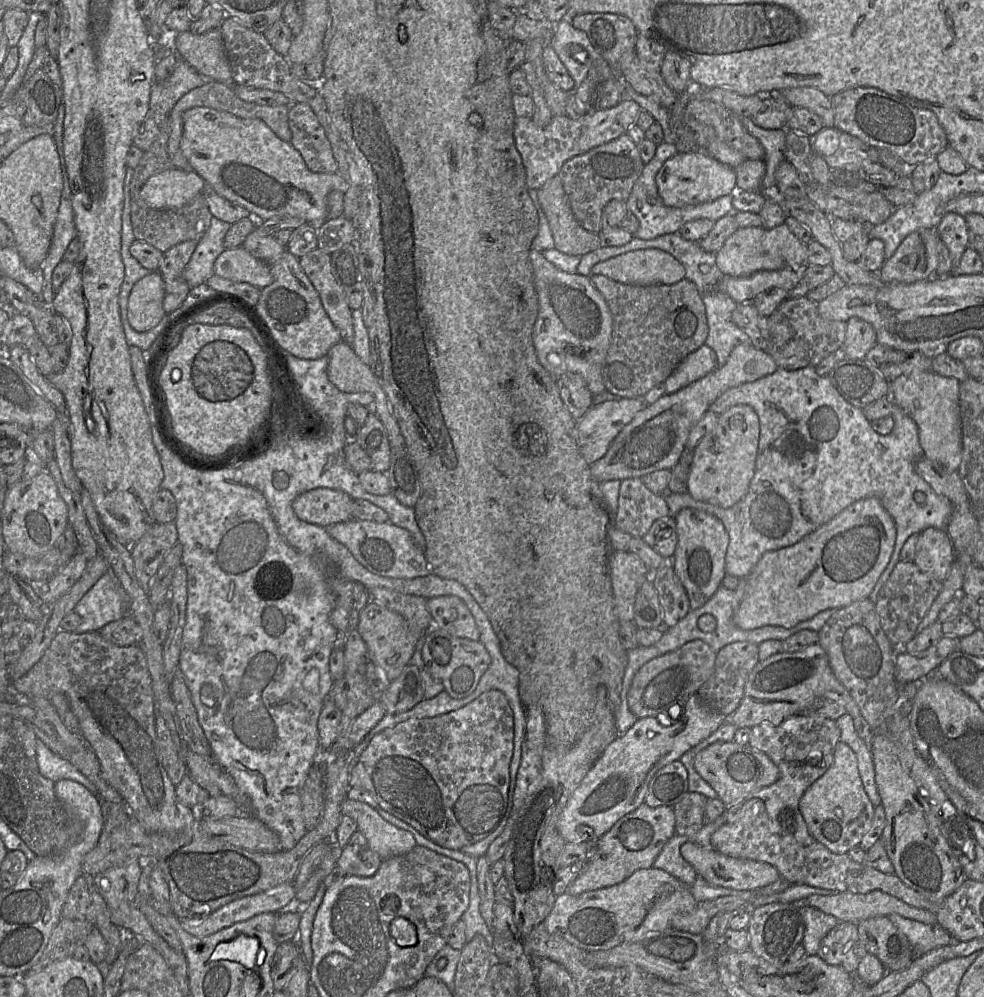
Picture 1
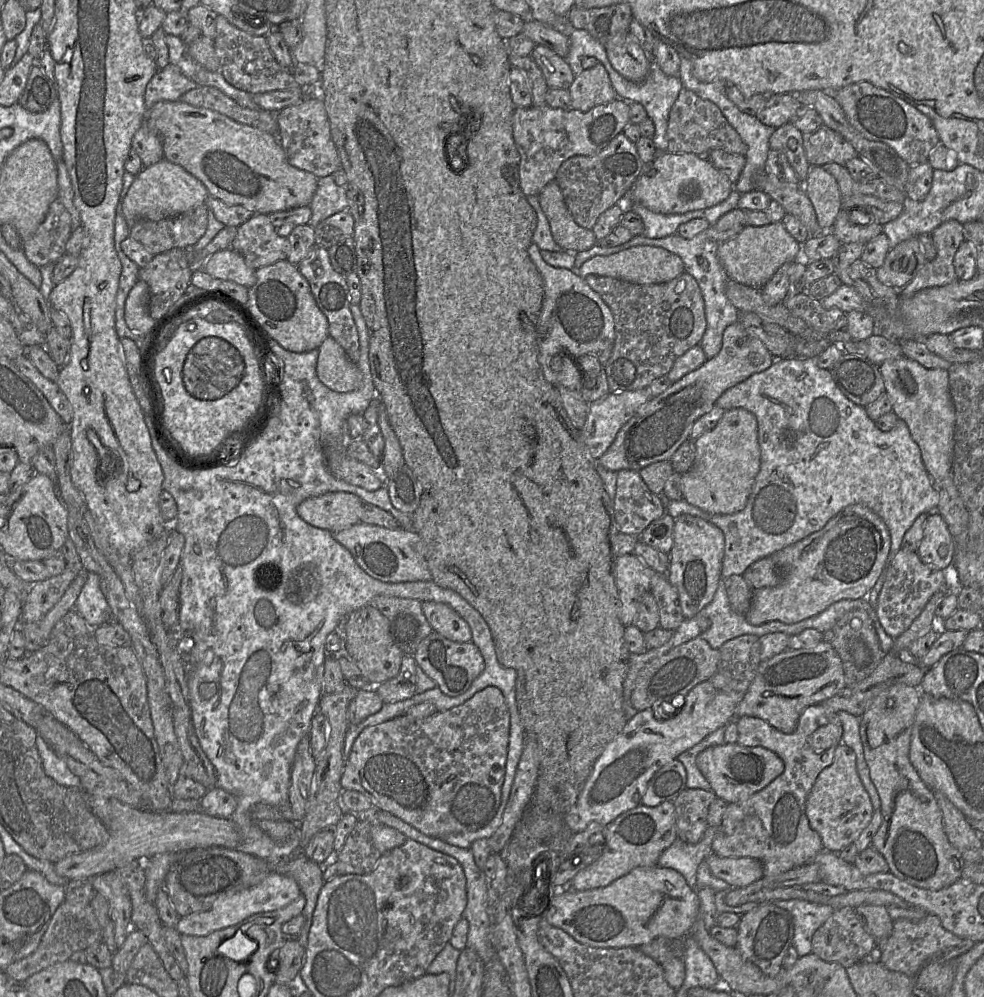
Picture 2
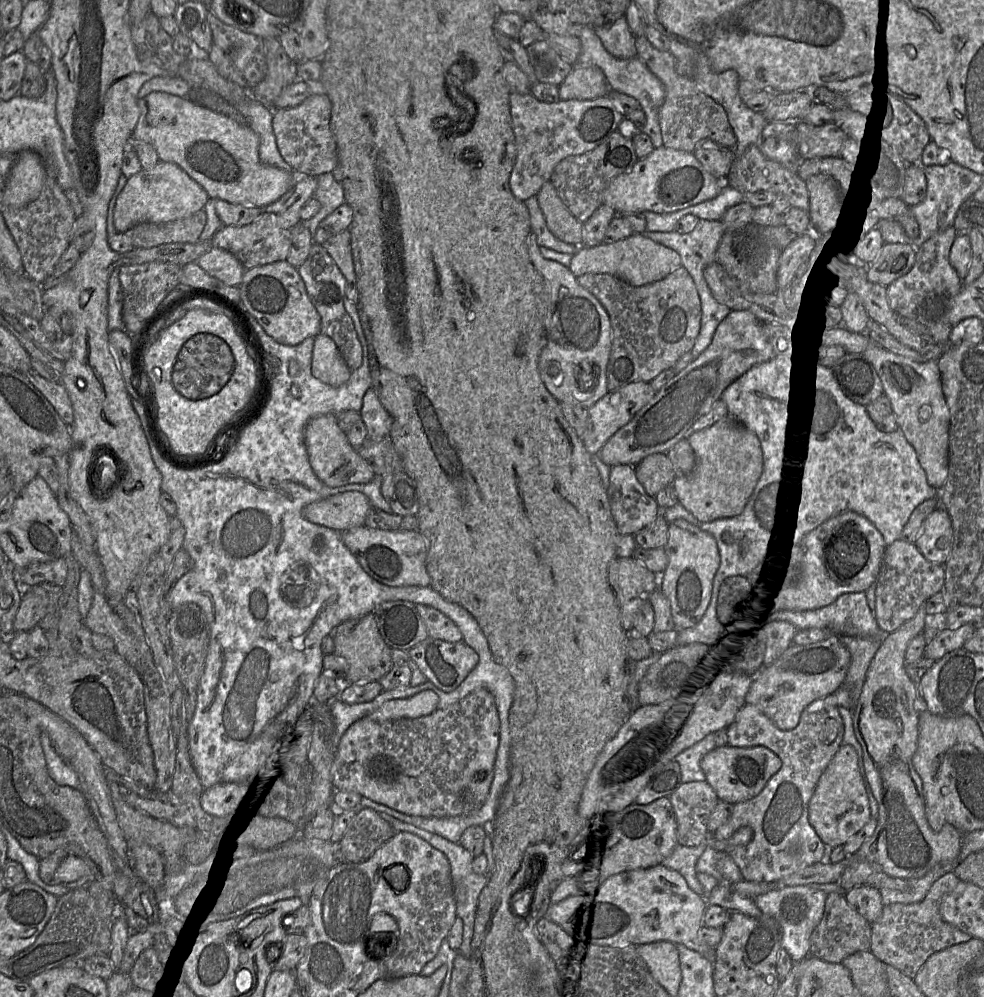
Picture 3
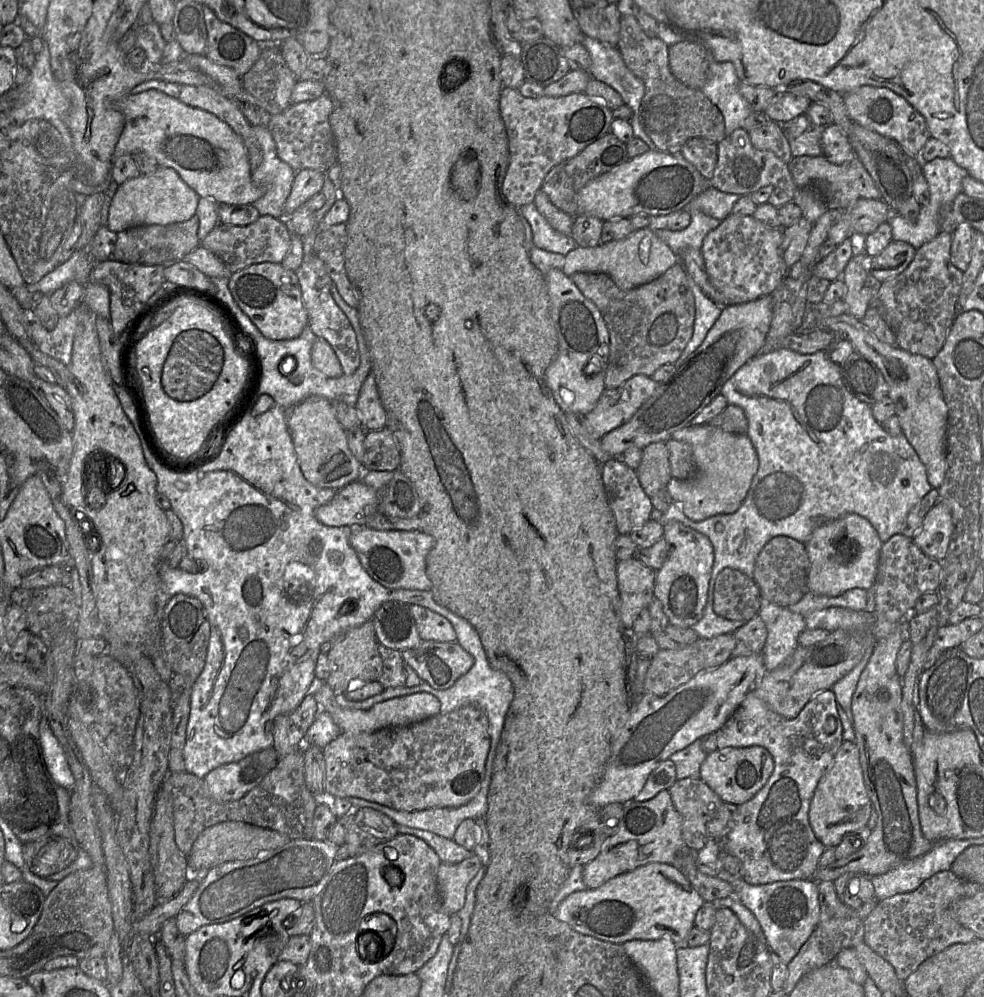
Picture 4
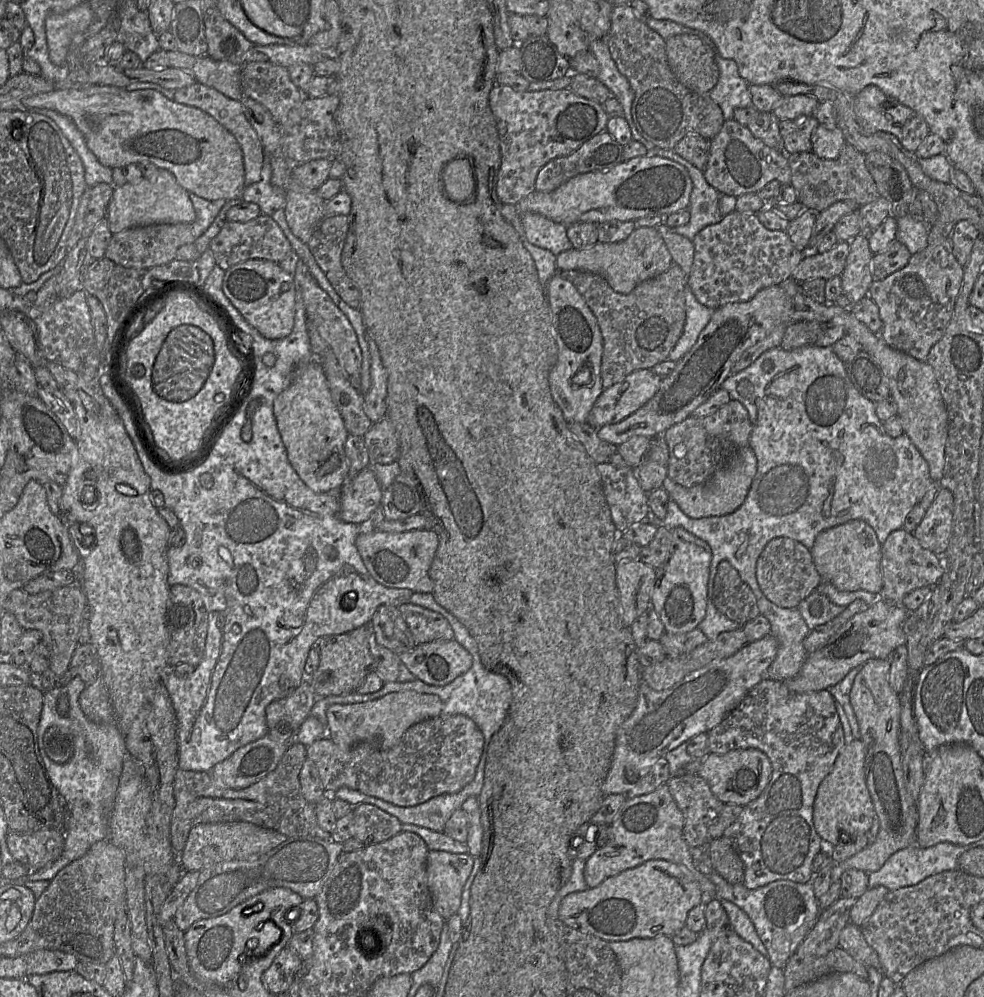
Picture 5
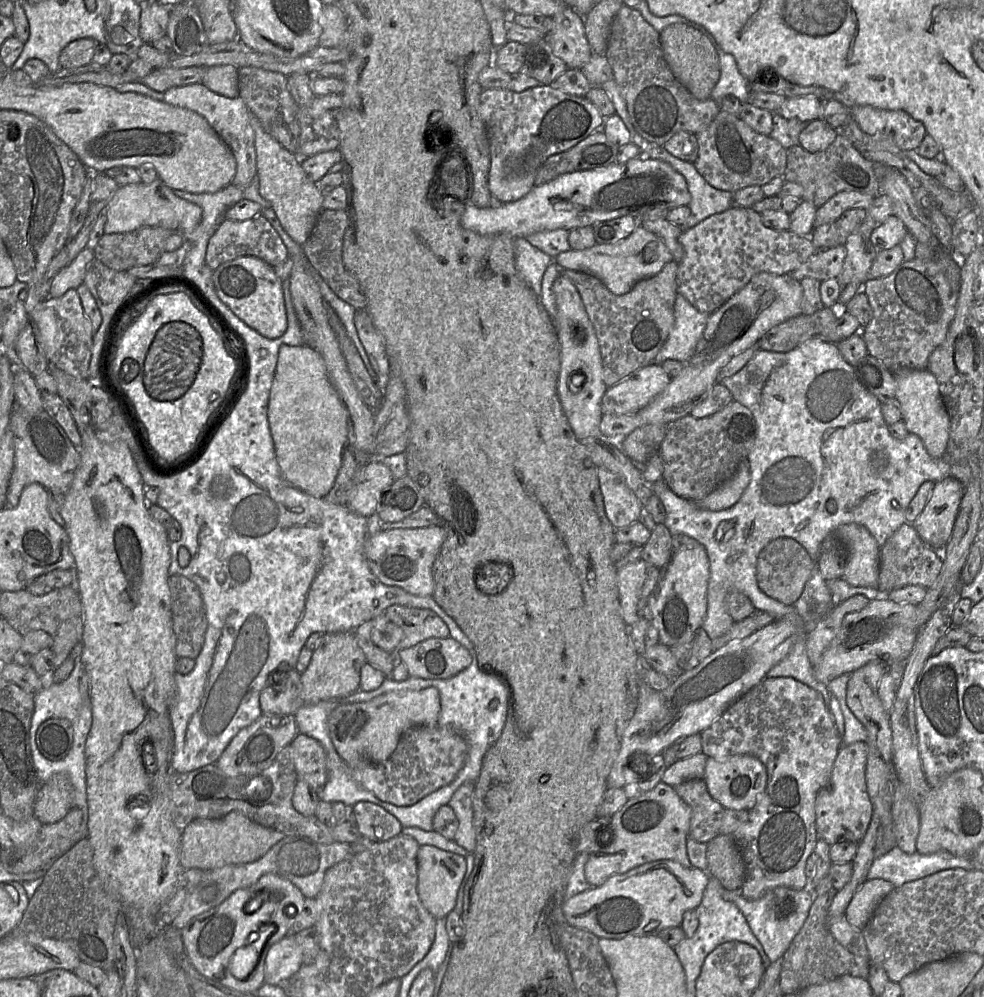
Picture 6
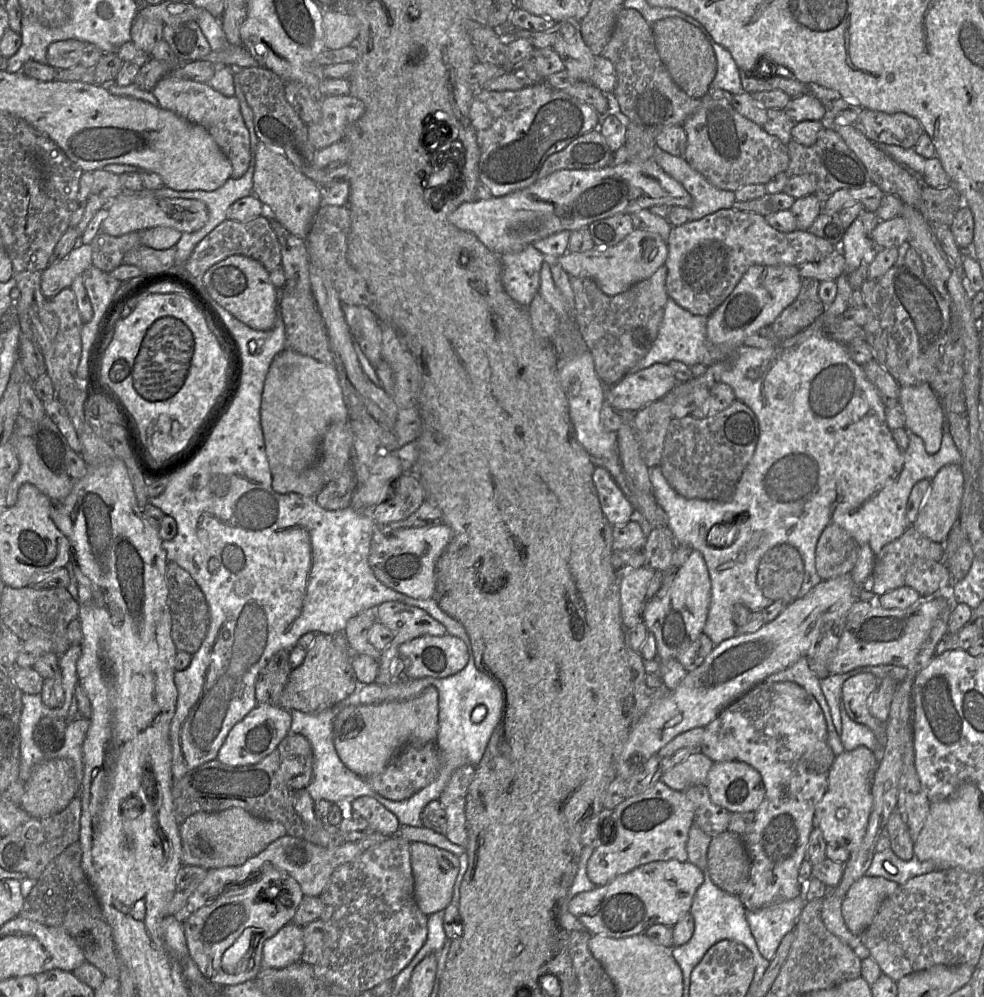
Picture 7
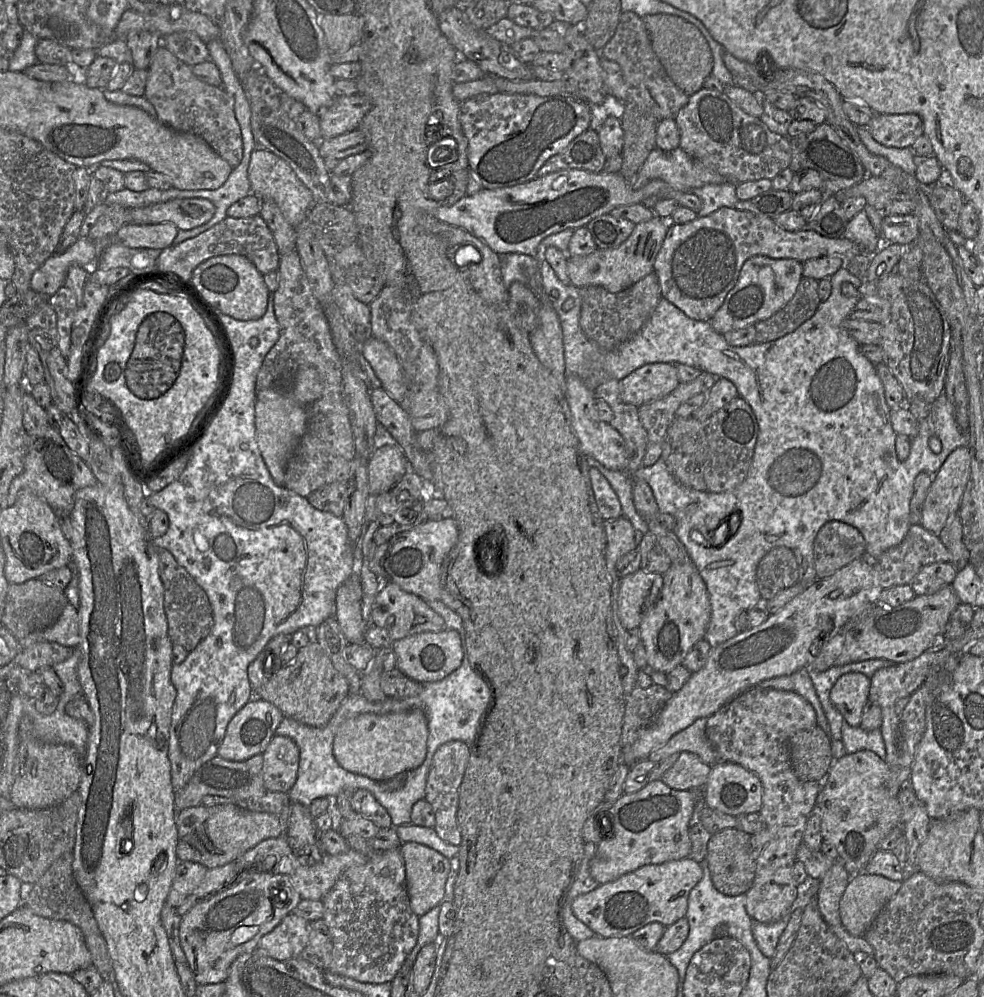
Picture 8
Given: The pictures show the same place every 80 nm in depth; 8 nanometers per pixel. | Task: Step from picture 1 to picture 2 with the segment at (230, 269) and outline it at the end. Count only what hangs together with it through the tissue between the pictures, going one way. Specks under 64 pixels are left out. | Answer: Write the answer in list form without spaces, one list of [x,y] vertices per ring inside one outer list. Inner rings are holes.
[[[232,249],[212,254],[203,263],[203,270],[214,278],[232,281],[247,288],[256,283],[256,270],[250,268],[245,259]]]

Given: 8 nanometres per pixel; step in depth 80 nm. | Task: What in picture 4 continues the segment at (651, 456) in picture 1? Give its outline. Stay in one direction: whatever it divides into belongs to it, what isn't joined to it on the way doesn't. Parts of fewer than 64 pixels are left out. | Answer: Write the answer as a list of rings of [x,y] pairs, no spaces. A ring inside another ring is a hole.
[[[765,295],[746,303],[722,307],[719,318],[708,331],[701,345],[666,380],[658,383],[653,395],[640,406],[628,422],[606,433],[601,438],[602,448],[610,454],[611,458],[620,458],[624,451],[630,447],[644,449],[654,442],[666,442],[671,439],[674,432],[689,426],[693,419],[720,394],[725,382],[741,366],[759,355],[772,318],[773,301],[771,295]]]

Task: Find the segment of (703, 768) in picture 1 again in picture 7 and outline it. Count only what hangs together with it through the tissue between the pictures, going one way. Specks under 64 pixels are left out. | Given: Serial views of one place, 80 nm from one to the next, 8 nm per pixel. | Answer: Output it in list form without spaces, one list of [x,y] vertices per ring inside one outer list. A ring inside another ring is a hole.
[[[741,761],[713,763],[706,787],[711,801],[730,813],[755,812],[765,796],[760,773]]]

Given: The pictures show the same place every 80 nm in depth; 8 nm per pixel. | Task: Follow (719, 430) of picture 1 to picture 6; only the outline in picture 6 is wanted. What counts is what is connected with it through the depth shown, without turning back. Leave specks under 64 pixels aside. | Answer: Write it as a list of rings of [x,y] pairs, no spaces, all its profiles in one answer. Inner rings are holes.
[[[748,459],[744,460],[734,475],[715,488],[700,501],[694,501],[705,510],[720,511],[733,506],[742,496],[750,482]]]

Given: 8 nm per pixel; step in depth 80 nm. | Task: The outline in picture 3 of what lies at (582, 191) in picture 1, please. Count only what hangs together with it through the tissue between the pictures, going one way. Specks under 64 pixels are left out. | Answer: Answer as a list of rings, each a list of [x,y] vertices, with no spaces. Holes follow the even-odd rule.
[[[615,131],[593,150],[560,161],[550,182],[572,215],[584,223],[603,204],[603,193],[609,183],[617,176],[629,172],[638,160],[632,139]]]

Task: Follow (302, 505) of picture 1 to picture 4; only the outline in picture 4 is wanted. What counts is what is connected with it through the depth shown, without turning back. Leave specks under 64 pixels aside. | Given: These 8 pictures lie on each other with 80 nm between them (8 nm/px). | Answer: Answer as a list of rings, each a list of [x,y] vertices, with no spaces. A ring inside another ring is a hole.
[[[356,480],[338,490],[329,503],[317,508],[315,517],[330,527],[367,527],[369,518],[377,513],[378,501],[375,490]]]

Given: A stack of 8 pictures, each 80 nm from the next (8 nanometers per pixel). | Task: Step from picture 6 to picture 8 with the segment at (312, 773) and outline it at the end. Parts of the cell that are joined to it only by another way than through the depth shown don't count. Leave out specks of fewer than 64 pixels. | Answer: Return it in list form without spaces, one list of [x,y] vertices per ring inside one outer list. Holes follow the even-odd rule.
[[[275,735],[263,756],[263,781],[272,792],[286,792],[297,779],[300,751],[297,744],[286,736]]]

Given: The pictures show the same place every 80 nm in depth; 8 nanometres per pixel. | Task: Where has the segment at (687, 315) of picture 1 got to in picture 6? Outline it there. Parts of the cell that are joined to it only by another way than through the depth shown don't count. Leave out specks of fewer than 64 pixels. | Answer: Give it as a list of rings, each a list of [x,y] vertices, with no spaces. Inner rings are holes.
[[[670,261],[655,276],[637,282],[633,288],[622,295],[613,294],[596,276],[573,270],[561,270],[577,288],[589,319],[594,327],[602,358],[605,384],[610,387],[625,379],[634,371],[652,364],[659,350],[667,340],[675,322],[674,304],[677,296],[678,264]]]

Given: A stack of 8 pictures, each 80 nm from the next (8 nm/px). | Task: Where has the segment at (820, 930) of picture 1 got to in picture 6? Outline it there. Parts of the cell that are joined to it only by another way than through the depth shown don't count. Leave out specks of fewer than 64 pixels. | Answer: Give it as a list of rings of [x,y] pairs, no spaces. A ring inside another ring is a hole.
[[[721,885],[719,893],[723,899],[735,904],[742,912],[770,962],[783,959],[792,940],[802,928],[815,898],[813,891],[793,890],[787,887],[775,887],[757,900],[748,900],[740,891],[726,890]]]

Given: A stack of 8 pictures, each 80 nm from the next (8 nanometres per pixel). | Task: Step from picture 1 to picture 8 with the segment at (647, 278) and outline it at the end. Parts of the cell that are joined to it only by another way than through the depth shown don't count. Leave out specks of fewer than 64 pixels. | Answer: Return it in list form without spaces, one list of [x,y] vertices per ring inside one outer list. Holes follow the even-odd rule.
[[[654,216],[651,220],[637,224],[631,235],[619,246],[597,249],[586,256],[568,258],[567,271],[571,284],[577,287],[600,286],[611,293],[618,293],[654,272],[654,262],[662,247],[669,227],[669,219]]]

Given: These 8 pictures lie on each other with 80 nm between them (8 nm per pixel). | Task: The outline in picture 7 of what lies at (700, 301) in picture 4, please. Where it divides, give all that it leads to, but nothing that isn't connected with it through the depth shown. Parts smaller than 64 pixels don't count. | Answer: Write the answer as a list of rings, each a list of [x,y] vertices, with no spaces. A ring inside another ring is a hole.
[[[669,297],[665,305],[663,320],[653,346],[635,365],[631,372],[647,368],[655,363],[668,364],[673,360],[683,362],[689,367],[702,366],[701,363],[712,361],[712,357],[716,354],[717,348],[712,346],[707,340],[707,322],[708,317],[691,314]]]

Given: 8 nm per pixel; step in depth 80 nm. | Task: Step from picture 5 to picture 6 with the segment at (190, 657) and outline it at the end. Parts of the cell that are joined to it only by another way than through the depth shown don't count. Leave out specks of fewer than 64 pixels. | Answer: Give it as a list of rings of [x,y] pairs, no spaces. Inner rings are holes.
[[[169,575],[172,631],[177,658],[195,660],[207,630],[205,605],[198,586],[182,575]]]

